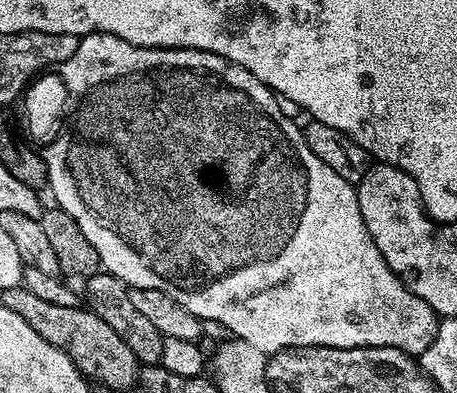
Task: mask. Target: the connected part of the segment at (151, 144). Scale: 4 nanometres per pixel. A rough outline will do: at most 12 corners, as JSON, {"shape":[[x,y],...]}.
{"shape":[[83,44],[99,265],[267,354],[438,313],[211,52]]}

